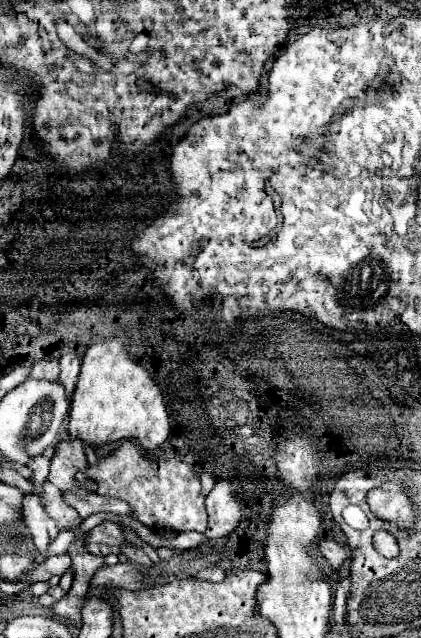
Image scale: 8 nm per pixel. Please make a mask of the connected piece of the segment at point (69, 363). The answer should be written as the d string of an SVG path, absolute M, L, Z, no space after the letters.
M68 353L60 359L60 377L58 381L64 385L66 389L66 397L70 399L78 381L78 373L80 373L80 357L76 353Z

